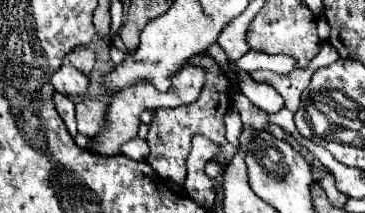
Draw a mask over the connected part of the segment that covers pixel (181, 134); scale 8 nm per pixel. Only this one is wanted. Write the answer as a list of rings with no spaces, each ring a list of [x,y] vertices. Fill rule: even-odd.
[[[201,53],[199,57],[189,59],[189,65],[201,67],[205,69],[205,85],[201,89],[201,95],[197,101],[189,103],[189,105],[181,105],[175,109],[155,109],[153,111],[153,119],[149,123],[149,135],[147,135],[147,143],[151,147],[151,155],[147,157],[147,163],[161,175],[161,177],[169,177],[175,183],[183,185],[185,177],[187,177],[187,155],[191,151],[191,139],[195,135],[203,135],[207,139],[211,139],[213,143],[221,145],[221,159],[217,157],[217,163],[227,167],[229,159],[233,155],[237,155],[237,147],[231,145],[225,137],[225,113],[229,111],[229,77],[223,73],[223,69],[219,67],[219,63],[207,55]]]

